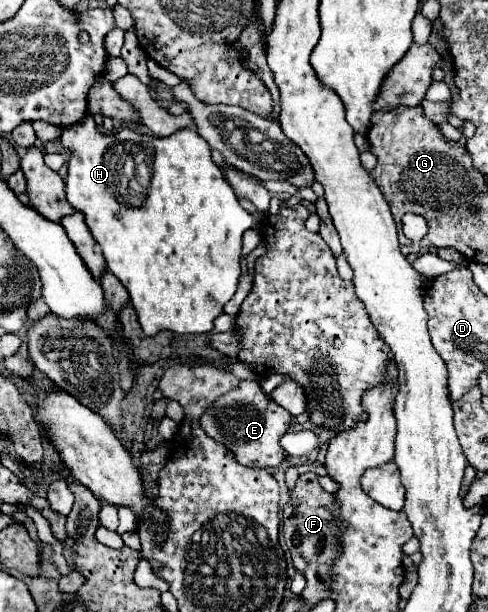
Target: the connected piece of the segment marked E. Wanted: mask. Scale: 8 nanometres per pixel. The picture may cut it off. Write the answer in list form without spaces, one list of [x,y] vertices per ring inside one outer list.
[[[245,380],[239,384],[239,388],[231,390],[227,396],[221,396],[211,406],[211,412],[203,414],[201,424],[211,438],[227,444],[227,448],[235,452],[235,458],[245,466],[277,468],[287,458],[285,450],[279,446],[279,438],[287,432],[291,414],[283,412],[279,404],[273,404],[273,400],[263,394],[259,382],[255,380]]]

